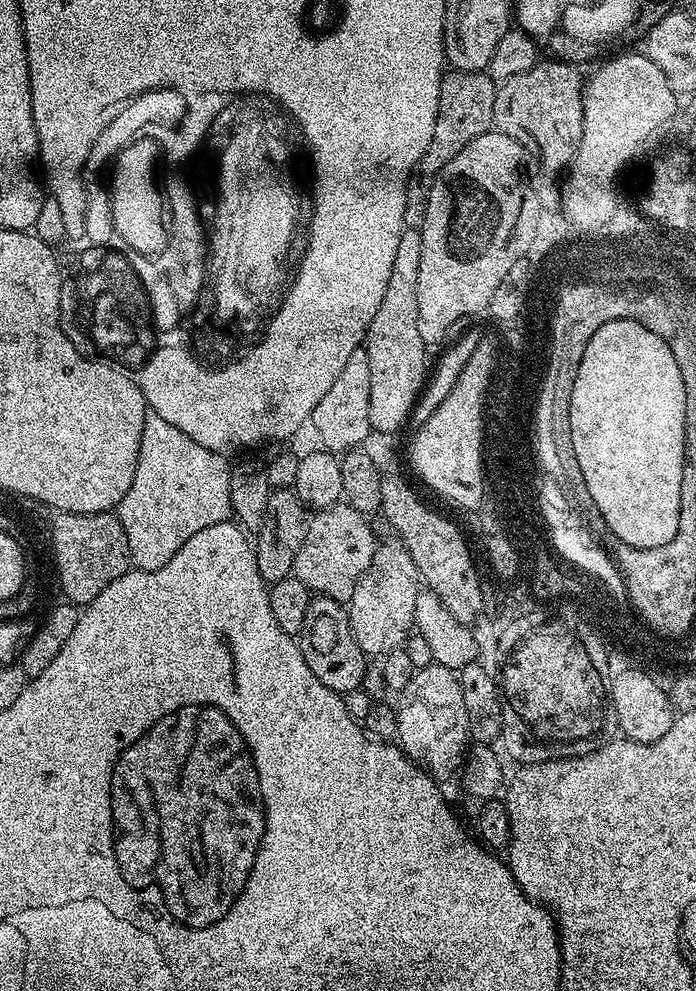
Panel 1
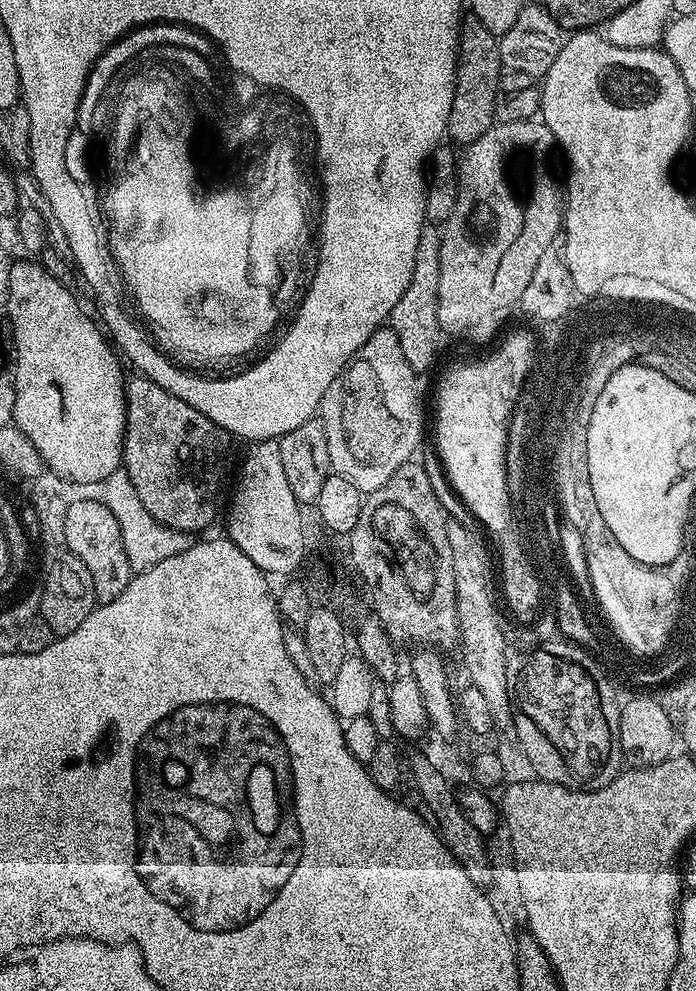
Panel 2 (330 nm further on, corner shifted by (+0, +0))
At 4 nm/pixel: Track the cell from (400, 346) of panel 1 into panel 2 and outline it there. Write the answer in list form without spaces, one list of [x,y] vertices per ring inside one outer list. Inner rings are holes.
[[[426,226],[418,238],[418,254],[414,258],[414,274],[402,298],[398,298],[390,317],[390,326],[402,342],[402,354],[417,374],[432,368],[441,352],[437,349],[438,278],[442,278],[442,232],[439,227]]]

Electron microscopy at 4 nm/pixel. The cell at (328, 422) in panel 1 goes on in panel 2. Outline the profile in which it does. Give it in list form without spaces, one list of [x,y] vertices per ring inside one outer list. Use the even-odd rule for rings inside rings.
[[[391,326],[374,330],[362,347],[356,349],[356,355],[349,360],[346,367],[333,375],[330,390],[320,397],[318,419],[326,430],[326,446],[330,446],[332,471],[337,476],[354,482],[361,494],[378,490],[407,460],[417,454],[420,435],[424,432],[424,400],[420,397],[420,384],[417,372],[406,362],[402,354],[402,342],[394,334]]]

